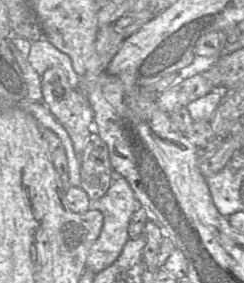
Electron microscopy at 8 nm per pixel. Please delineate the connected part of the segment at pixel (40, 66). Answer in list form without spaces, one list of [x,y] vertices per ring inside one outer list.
[[[45,38],[32,42],[27,60],[41,77],[47,69],[61,67],[66,72],[70,85],[78,89],[79,76],[73,68],[71,58]]]

